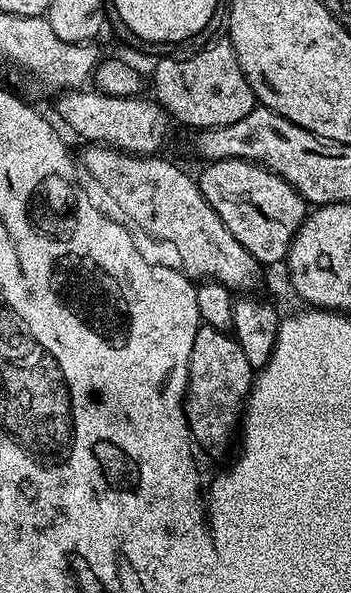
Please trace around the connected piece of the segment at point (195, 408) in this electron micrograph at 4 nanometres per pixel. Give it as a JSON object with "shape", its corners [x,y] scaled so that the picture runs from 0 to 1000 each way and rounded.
{"shape":[[[578,546],[556,563],[541,592],[536,663],[527,671],[538,732],[567,755],[627,761],[658,744],[718,656],[721,637],[724,621],[701,607],[672,572],[652,560]]]}

